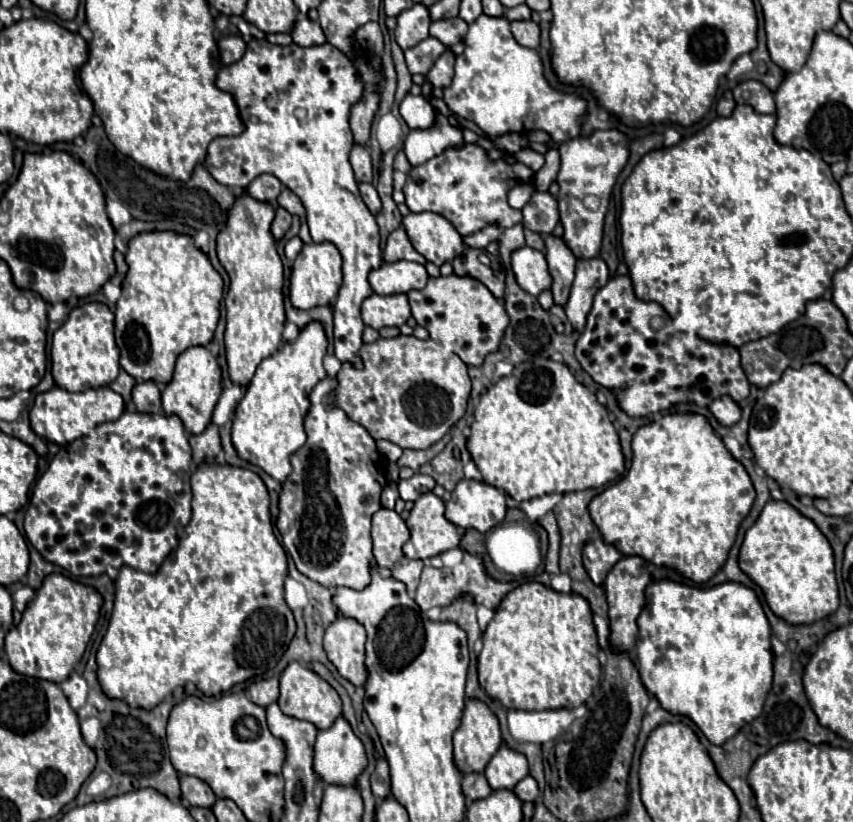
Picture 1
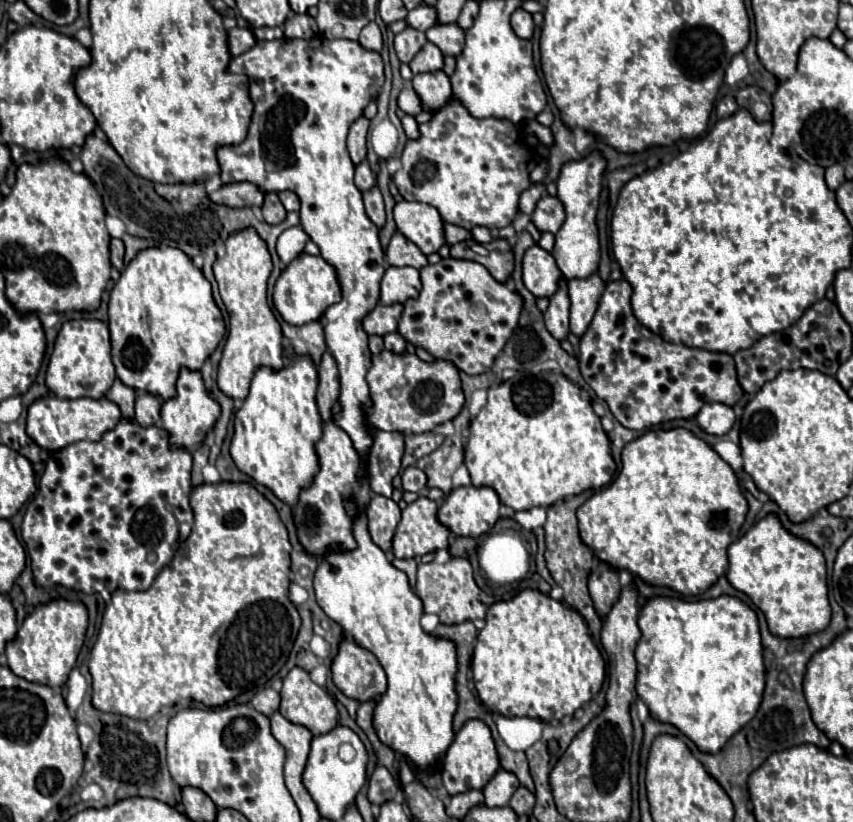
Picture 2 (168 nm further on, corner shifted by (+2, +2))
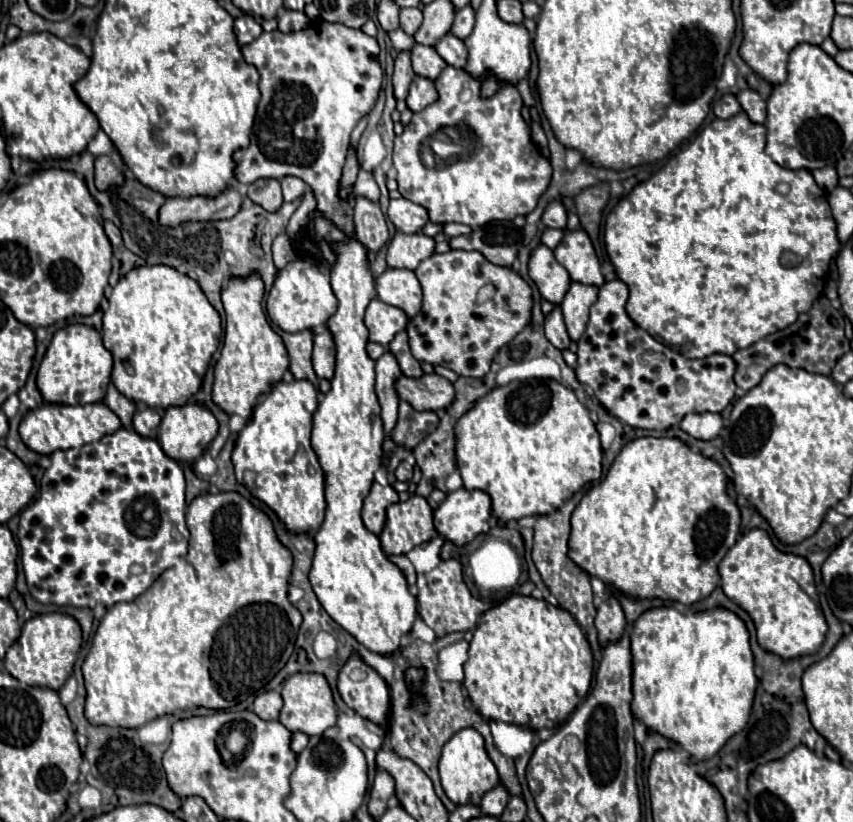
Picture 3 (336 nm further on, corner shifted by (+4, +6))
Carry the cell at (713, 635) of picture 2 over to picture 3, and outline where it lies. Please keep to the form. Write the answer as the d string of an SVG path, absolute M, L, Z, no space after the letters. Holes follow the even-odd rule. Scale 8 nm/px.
M655 607L645 611L631 629L633 653L633 715L673 741L693 759L713 757L729 737L739 733L749 719L755 697L755 663L749 647L749 631L739 615L725 607L681 613L675 607Z

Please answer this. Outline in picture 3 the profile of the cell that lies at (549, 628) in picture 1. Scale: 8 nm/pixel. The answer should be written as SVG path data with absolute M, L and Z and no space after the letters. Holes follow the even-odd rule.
M511 595L507 601L485 611L473 631L463 685L471 703L487 719L527 725L533 731L567 721L575 707L587 697L593 681L593 653L573 615L543 599Z

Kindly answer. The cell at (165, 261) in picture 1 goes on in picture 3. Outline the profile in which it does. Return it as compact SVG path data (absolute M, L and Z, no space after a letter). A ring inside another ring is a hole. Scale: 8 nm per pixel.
M171 265L135 267L113 287L109 311L103 315L103 343L113 355L111 381L135 403L145 403L153 409L183 405L191 401L201 387L201 377L207 371L209 359L221 343L221 331L221 317L195 279L179 273Z

